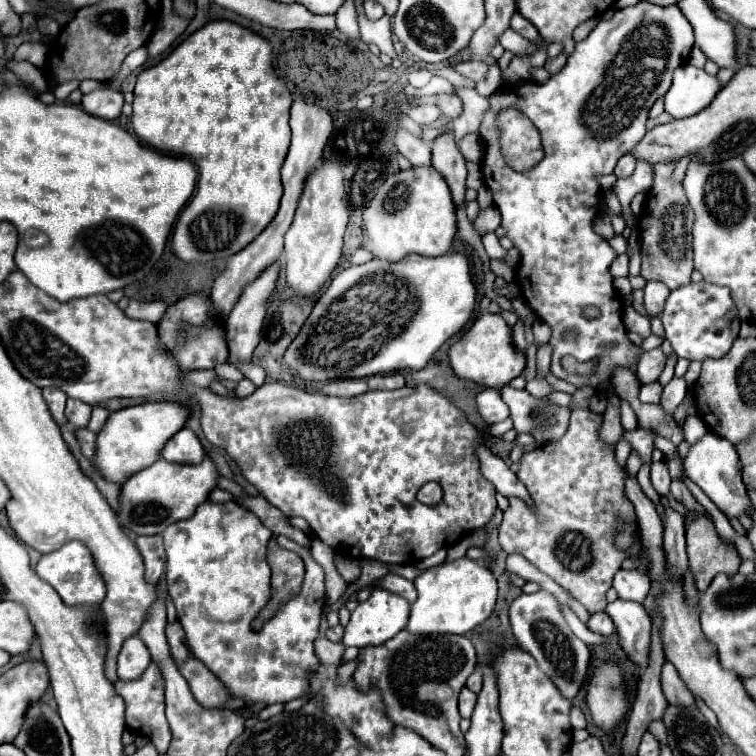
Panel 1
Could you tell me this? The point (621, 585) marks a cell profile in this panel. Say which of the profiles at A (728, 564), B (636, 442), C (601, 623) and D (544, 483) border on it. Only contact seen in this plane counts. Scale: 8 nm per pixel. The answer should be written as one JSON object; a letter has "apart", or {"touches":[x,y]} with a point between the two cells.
{"A":"apart","B":"apart","C":"apart","D":{"touches":[613,578]}}

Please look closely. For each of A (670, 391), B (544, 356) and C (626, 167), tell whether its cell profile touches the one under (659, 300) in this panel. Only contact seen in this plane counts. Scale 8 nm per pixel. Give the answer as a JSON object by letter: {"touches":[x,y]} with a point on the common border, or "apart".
{"A":"apart","B":"apart","C":"apart"}

